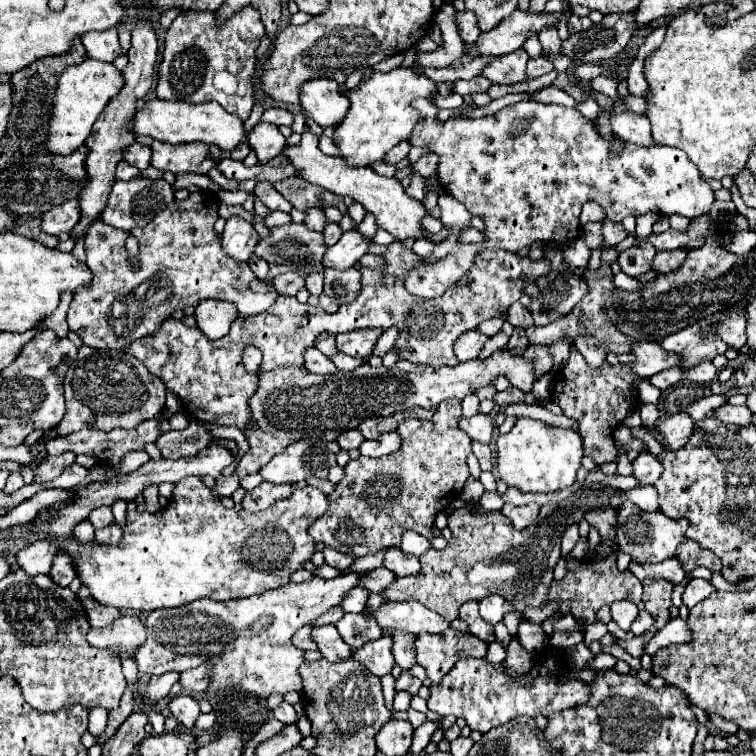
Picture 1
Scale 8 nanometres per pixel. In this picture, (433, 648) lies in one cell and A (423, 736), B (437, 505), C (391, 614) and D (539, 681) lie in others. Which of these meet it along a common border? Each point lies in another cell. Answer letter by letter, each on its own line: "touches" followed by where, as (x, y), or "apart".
A: apart
B: apart
C: touches (432, 633)
D: touches (454, 664)

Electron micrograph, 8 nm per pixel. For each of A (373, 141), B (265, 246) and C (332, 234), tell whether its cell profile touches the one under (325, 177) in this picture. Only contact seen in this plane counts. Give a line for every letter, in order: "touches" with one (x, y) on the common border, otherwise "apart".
A: touches (353, 166)
B: apart
C: apart

